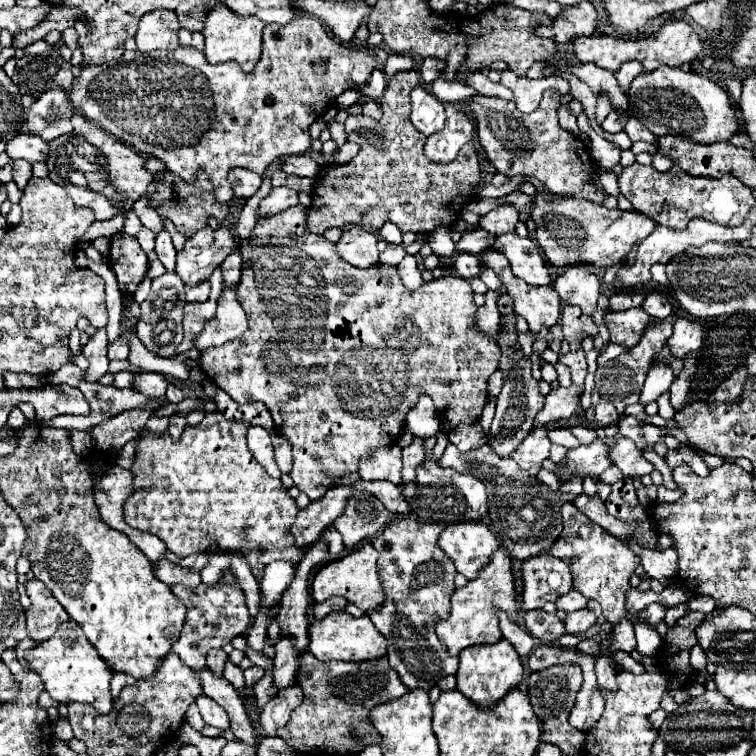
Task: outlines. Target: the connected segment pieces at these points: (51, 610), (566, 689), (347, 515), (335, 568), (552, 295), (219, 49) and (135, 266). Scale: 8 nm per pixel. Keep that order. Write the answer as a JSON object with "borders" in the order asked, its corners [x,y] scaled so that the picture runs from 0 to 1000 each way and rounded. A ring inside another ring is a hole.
{"borders":[[[[52,767],[36,770],[36,786],[41,791],[41,804],[36,812],[36,833],[46,849],[57,849],[67,844],[81,823],[89,823],[91,815],[83,802],[73,794],[62,775]]],[[[739,878],[739,881],[729,881],[718,889],[702,892],[702,897],[700,897],[700,921],[702,921],[702,929],[705,929],[708,944],[718,955],[718,979],[716,981],[737,984],[742,979],[742,974],[747,974],[753,968],[763,968],[753,960],[750,950],[755,944],[755,937],[761,934],[761,918],[766,915],[769,905],[771,905],[771,892],[769,892],[766,878]],[[721,918],[726,921],[724,926],[718,923]]],[[[475,653],[459,659],[456,677],[443,688],[443,698],[451,704],[456,722],[467,725],[475,717],[493,712],[509,698],[517,680],[491,653]]],[[[480,720],[478,725],[467,728],[464,733],[440,741],[422,751],[414,765],[411,775],[411,788],[417,796],[430,796],[438,788],[454,788],[462,796],[472,799],[478,807],[488,810],[499,804],[507,796],[507,778],[501,772],[501,759],[499,759],[499,730],[491,720]]],[[[663,333],[647,336],[644,344],[644,352],[663,368],[671,389],[679,394],[681,415],[697,423],[705,442],[713,442],[718,434],[729,434],[739,426],[742,397],[729,378],[702,378],[687,370]]],[[[290,3],[284,11],[274,16],[269,48],[271,48],[271,77],[276,85],[292,85],[292,82],[313,82],[321,95],[332,95],[337,85],[345,77],[345,40],[348,29],[337,21],[316,21],[308,13],[303,13],[295,3]]],[[[157,307],[147,315],[144,352],[155,365],[155,376],[163,392],[173,392],[179,386],[181,376],[194,362],[194,349],[194,336],[189,333],[179,312]]]]}

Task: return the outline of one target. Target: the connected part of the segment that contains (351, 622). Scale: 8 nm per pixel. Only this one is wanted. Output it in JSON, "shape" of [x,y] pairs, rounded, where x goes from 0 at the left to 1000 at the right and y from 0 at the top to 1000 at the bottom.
{"shape":[[[438,810],[430,817],[419,820],[414,817],[409,825],[409,862],[430,876],[430,873],[491,873],[491,870],[501,870],[509,865],[512,860],[512,847],[509,841],[496,831],[496,825],[491,823],[491,817],[485,812],[480,812],[478,817],[464,815],[462,810]]]}

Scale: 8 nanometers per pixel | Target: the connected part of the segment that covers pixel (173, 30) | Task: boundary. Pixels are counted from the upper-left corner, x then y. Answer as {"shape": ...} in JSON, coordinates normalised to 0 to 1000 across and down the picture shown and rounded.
{"shape":[[[205,13],[192,19],[184,26],[184,40],[181,40],[181,63],[187,69],[200,69],[205,63],[216,66],[229,66],[237,61],[234,42],[237,42],[237,26],[234,19],[226,13]]]}

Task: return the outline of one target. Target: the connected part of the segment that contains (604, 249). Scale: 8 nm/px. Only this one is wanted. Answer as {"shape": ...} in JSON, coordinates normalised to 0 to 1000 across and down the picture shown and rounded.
{"shape":[[[713,259],[702,272],[702,288],[710,296],[708,315],[731,352],[771,347],[798,354],[821,349],[835,328],[858,312],[869,299],[864,288],[843,278],[806,278],[798,270],[787,270],[774,262],[745,262],[742,267],[721,267],[718,259]]]}

